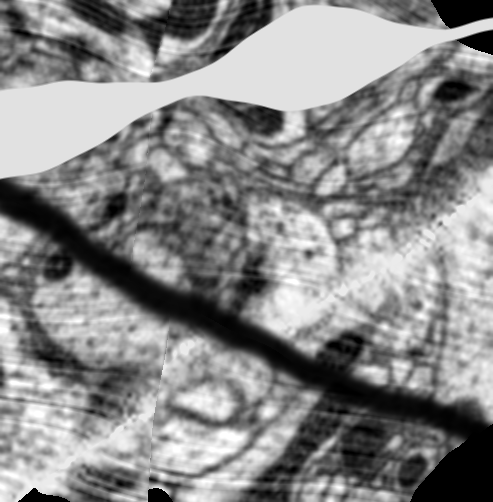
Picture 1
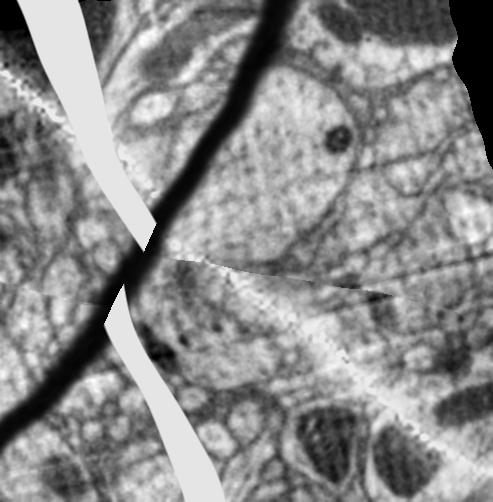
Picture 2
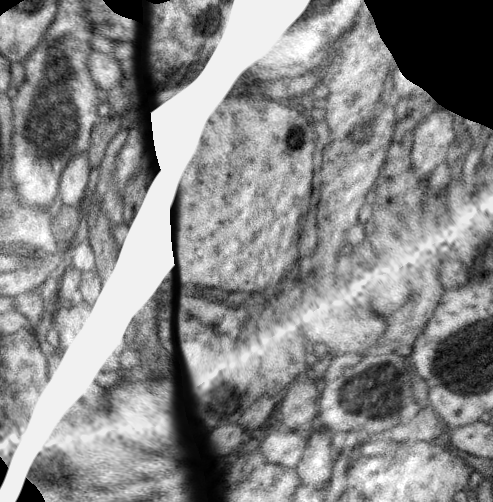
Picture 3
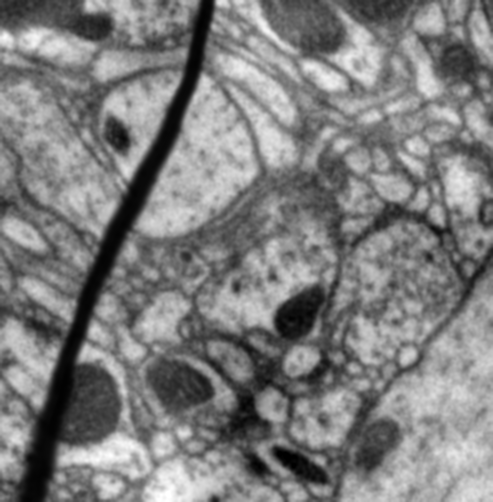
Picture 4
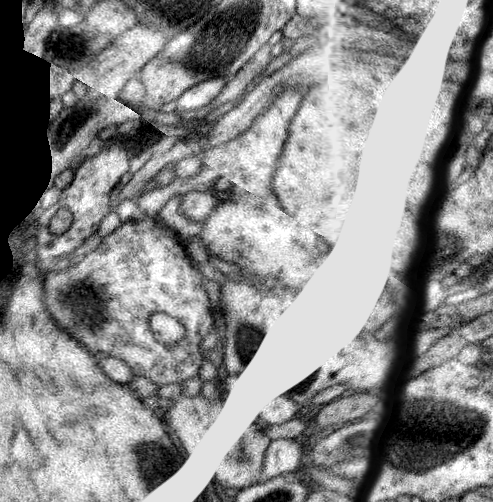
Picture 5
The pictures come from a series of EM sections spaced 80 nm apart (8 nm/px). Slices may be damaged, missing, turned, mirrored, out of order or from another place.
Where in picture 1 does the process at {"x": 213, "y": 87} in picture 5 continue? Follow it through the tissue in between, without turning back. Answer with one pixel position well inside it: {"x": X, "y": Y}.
{"x": 214, "y": 400}

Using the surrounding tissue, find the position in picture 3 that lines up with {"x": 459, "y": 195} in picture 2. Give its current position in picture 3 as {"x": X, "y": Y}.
{"x": 411, "y": 119}

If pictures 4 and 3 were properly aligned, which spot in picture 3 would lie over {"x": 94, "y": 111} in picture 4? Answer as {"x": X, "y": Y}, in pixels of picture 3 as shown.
{"x": 302, "y": 107}

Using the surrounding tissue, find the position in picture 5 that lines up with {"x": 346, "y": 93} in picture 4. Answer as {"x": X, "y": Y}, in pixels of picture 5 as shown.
{"x": 188, "y": 102}

